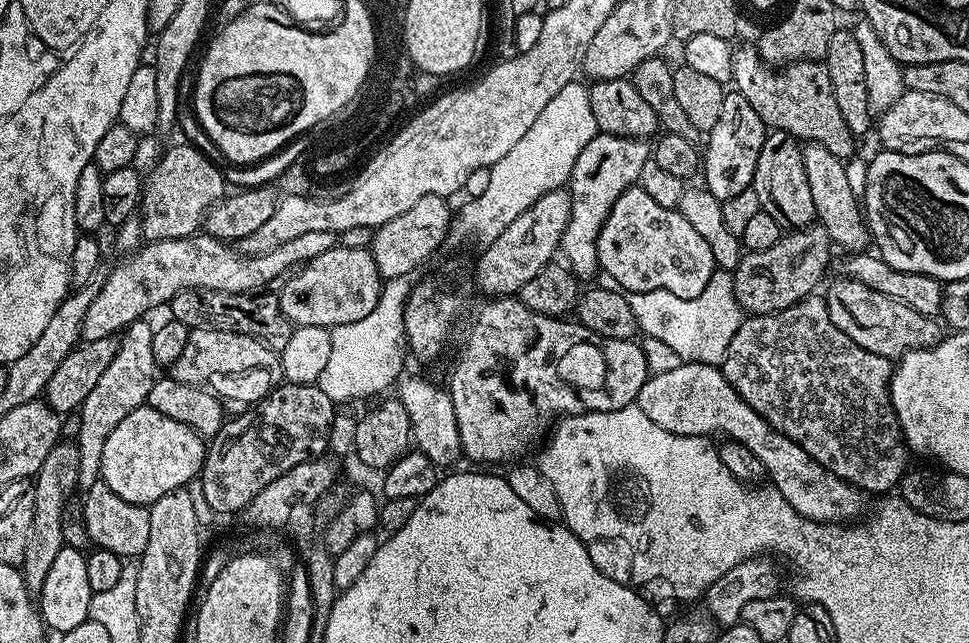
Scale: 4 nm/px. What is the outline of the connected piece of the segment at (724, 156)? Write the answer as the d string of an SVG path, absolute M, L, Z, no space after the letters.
M729 91L722 102L722 115L718 117L714 130L706 134L708 145L702 148L702 184L710 194L714 194L714 198L723 202L752 187L765 135L766 125L758 114L754 114L754 106L750 106L740 92Z

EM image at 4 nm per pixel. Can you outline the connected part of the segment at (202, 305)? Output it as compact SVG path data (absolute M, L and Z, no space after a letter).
M184 288L170 302L171 319L182 322L190 330L226 330L263 340L269 348L281 350L287 344L290 325L280 312L280 298L275 291L260 290L255 294L226 294L205 288Z

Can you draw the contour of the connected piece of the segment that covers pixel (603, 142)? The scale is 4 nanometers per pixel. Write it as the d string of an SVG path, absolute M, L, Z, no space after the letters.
M600 132L578 154L578 162L574 162L572 176L566 185L572 205L570 206L570 222L561 236L559 251L564 256L567 267L577 277L595 277L600 263L598 262L598 234L606 222L606 218L614 202L627 188L633 187L642 174L642 166L650 159L650 144L647 139L635 136L615 136Z

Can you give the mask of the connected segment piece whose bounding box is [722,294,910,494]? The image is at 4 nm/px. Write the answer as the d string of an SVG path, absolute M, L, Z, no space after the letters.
M813 294L807 296L805 300L800 300L794 306L790 306L781 312L771 312L765 316L752 314L744 318L741 325L738 326L734 338L730 339L730 346L729 349L726 350L725 358L722 363L722 371L726 379L730 382L730 386L734 386L736 393L738 393L768 425L774 430L781 432L786 438L798 442L798 446L802 446L802 450L806 450L806 454L810 454L810 458L822 462L822 466L826 466L826 470L838 474L838 478L842 478L847 484L854 485L855 488L859 488L860 491L865 494L871 494L871 492L884 492L880 494L888 494L891 493L888 491L890 491L891 488L893 491L893 489L899 485L900 479L904 477L904 473L909 467L908 456L910 457L910 449L908 445L904 443L904 435L900 433L900 423L898 422L896 411L892 405L891 387L892 374L894 371L893 361L887 356L879 356L870 350L866 350L862 346L858 346L858 342L854 342L854 338L846 338L846 334L842 334L842 330L838 330L838 326L834 326L834 322L830 322L828 305L823 295Z

